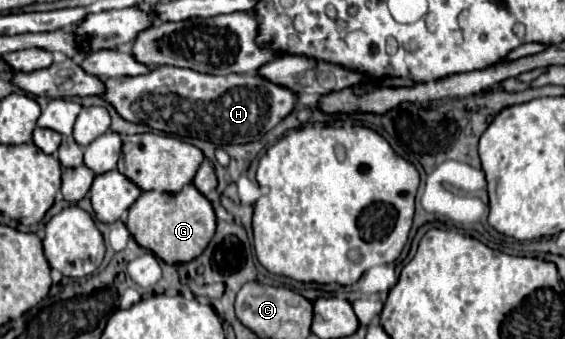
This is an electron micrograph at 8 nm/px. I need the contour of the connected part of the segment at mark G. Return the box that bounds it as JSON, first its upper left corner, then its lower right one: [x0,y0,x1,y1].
[126,184,216,264]

